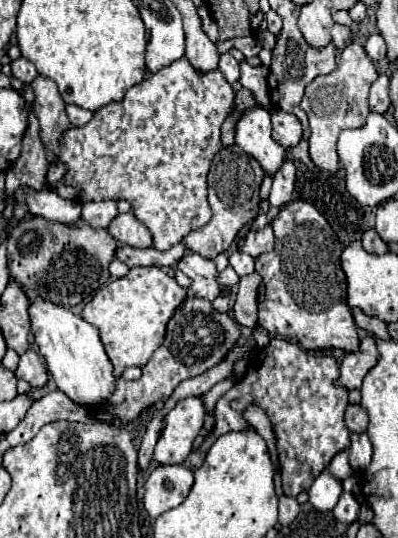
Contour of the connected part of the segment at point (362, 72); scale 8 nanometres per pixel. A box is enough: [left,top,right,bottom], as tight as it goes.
[301,43,377,173]

